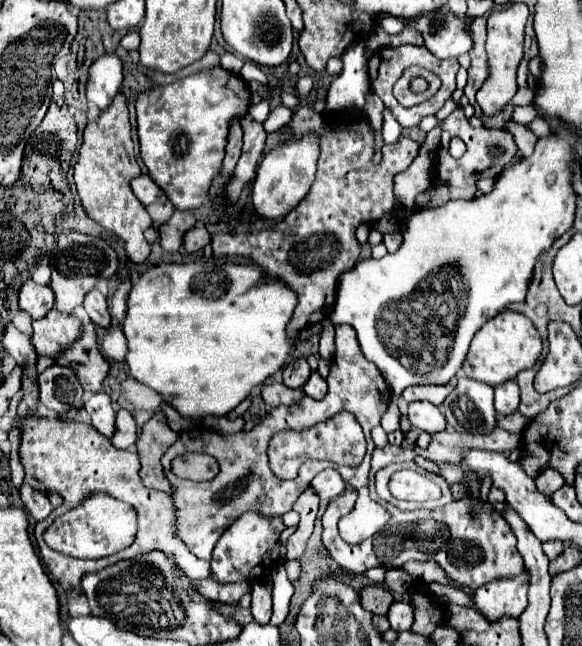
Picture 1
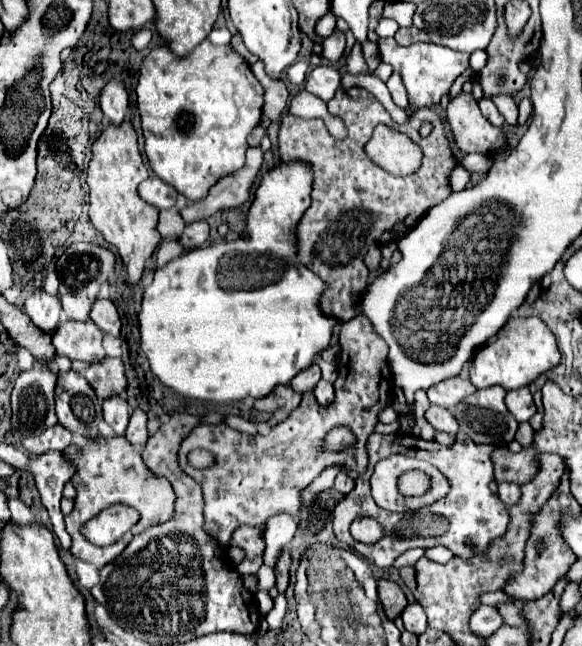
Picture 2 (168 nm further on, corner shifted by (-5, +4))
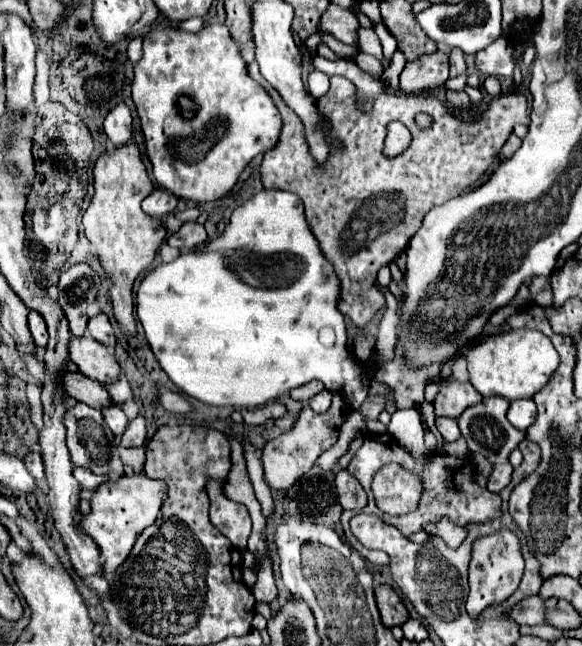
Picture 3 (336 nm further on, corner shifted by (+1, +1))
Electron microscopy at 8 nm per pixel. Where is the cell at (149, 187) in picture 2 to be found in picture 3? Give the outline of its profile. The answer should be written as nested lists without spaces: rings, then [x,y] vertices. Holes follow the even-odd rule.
[[[156,187],[144,201],[142,201],[142,209],[144,213],[148,213],[150,217],[162,219],[164,215],[172,213],[178,205],[178,197],[172,195],[170,191],[164,191],[162,187]]]

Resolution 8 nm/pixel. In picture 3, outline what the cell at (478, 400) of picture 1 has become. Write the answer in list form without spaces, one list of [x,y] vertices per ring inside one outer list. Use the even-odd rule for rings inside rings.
[[[484,397],[478,405],[468,407],[460,417],[458,417],[458,427],[462,437],[468,443],[468,449],[472,453],[482,453],[484,457],[488,457],[490,461],[496,461],[496,471],[492,473],[492,479],[488,479],[488,491],[492,493],[500,493],[508,483],[510,483],[510,475],[512,475],[512,465],[508,461],[508,455],[512,449],[518,447],[518,443],[524,439],[524,433],[518,431],[516,427],[510,425],[510,421],[506,419],[506,411],[508,411],[508,401],[504,401],[504,397]]]

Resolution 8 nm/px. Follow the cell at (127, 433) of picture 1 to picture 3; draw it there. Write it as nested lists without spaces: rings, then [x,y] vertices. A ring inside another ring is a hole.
[[[138,415],[134,421],[128,423],[126,431],[122,433],[122,445],[124,447],[142,447],[144,437],[146,437],[146,423],[144,423],[144,417]]]

